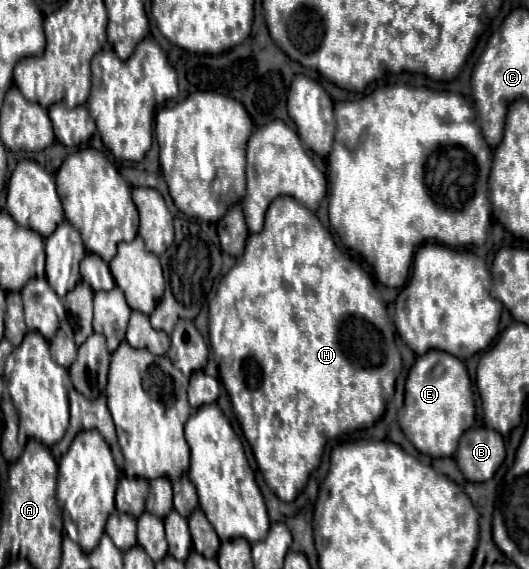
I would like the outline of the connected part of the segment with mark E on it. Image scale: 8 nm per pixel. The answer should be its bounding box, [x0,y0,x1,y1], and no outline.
[398,350,474,458]

